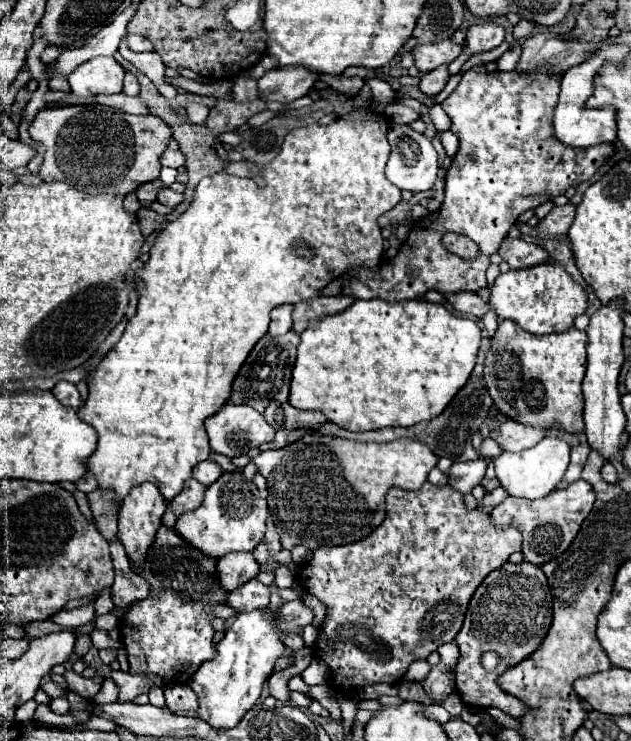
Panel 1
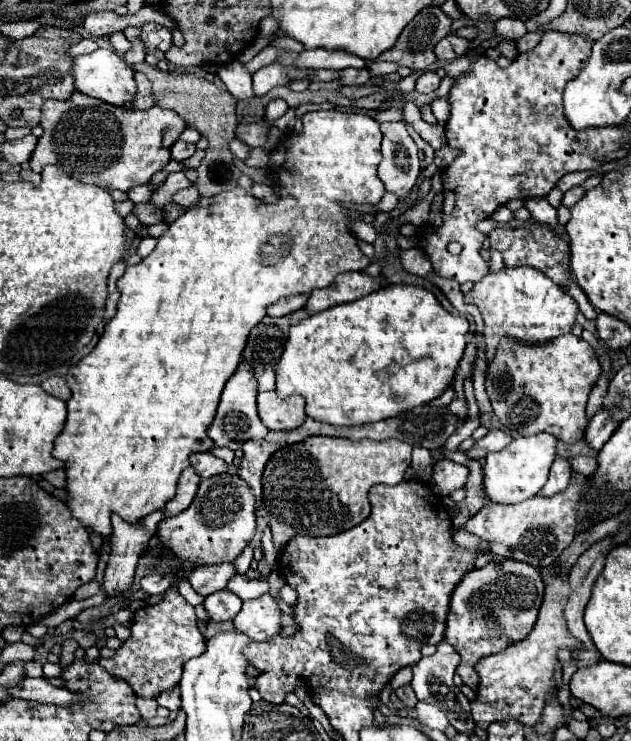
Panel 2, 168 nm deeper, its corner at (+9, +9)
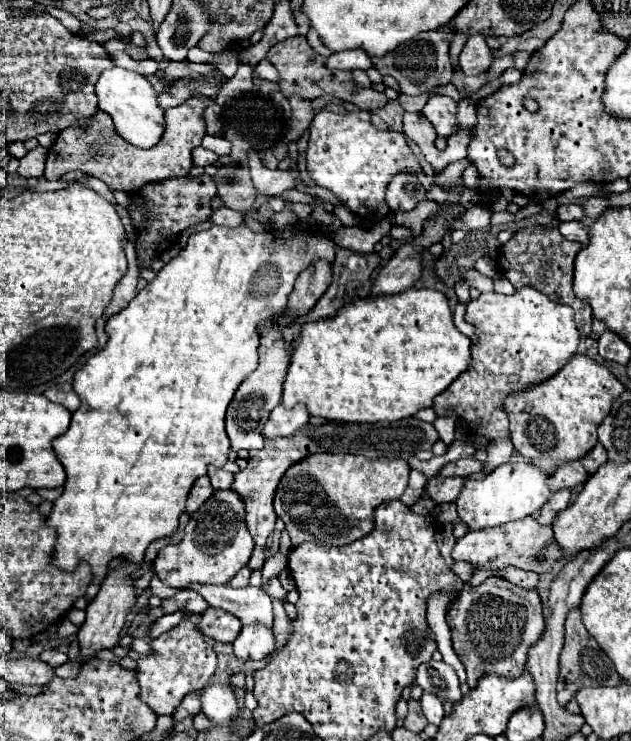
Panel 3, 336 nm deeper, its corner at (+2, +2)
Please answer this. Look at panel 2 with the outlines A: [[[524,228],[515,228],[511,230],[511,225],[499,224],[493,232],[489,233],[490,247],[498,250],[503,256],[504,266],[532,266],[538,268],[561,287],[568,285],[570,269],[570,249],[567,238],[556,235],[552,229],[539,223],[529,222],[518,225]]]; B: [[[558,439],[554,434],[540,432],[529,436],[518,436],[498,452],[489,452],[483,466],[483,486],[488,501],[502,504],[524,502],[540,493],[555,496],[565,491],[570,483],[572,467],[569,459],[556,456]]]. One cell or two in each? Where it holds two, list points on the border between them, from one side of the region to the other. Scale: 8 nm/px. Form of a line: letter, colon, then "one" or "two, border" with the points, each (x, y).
A: one
B: two, border (556, 456), (552, 461), (546, 481), (540, 488), (540, 492)

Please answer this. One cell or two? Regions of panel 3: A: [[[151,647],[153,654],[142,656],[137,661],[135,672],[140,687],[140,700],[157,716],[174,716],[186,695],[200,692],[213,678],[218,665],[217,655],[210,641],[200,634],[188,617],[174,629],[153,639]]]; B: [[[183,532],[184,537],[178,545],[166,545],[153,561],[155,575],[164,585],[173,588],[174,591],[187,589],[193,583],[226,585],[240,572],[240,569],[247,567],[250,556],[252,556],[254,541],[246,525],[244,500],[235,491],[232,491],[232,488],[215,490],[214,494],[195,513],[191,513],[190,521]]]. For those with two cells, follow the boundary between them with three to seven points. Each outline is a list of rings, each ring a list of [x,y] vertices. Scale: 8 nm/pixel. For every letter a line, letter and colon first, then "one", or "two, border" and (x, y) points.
A: one
B: one

